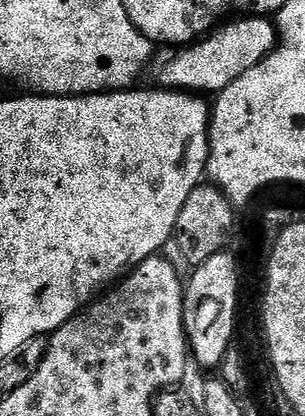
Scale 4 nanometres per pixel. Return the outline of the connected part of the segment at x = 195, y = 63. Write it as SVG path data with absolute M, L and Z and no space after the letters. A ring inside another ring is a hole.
M262 16L236 18L187 46L169 51L172 53L165 60L155 61L151 72L153 78L160 83L157 85L164 90L218 94L242 78L246 70L254 70L254 66L266 59L277 44L276 26L271 19Z

